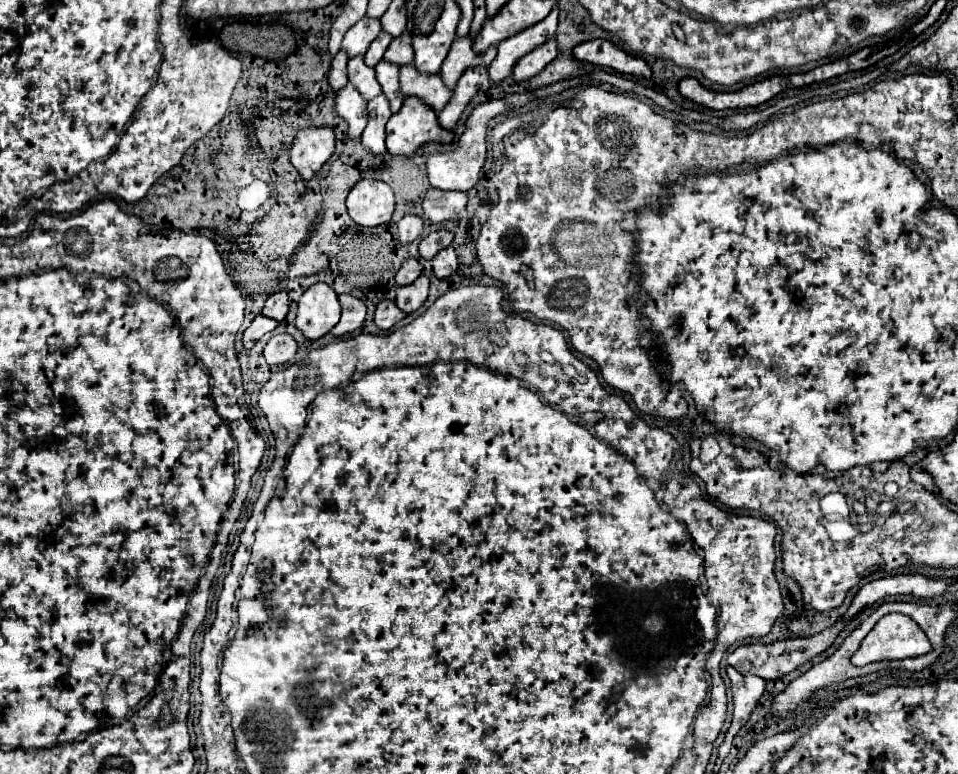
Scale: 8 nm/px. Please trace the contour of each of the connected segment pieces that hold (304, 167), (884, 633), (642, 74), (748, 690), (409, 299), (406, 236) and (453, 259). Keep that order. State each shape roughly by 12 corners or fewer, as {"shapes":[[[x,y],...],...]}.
{"shapes":[[[305,128],[291,164],[311,180],[335,152],[331,128]],[[903,614],[881,618],[851,657],[855,666],[931,650]],[[589,40],[573,56],[621,74],[651,78],[645,60],[609,40]],[[727,666],[733,720],[719,746],[729,752],[733,736],[749,720],[765,680]],[[421,274],[413,284],[399,286],[395,304],[405,314],[427,300],[429,278]],[[419,216],[399,220],[399,242],[411,244],[419,238],[423,220]],[[443,248],[433,260],[433,274],[447,280],[457,272],[455,248]]]}

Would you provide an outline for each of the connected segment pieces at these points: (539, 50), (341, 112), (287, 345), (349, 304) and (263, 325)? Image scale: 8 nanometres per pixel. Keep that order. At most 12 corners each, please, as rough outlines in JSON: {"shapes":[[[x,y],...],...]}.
{"shapes":[[[549,40],[525,54],[513,68],[517,82],[531,80],[557,58]],[[353,84],[337,92],[335,112],[359,138],[367,124],[367,102]],[[275,334],[263,354],[269,366],[287,364],[297,354],[289,334]],[[341,294],[341,320],[333,336],[357,332],[365,322],[365,304]],[[257,314],[243,332],[243,346],[253,348],[267,332],[277,328],[275,320]]]}

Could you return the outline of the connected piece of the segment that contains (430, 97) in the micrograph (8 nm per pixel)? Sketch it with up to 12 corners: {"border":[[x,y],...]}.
{"border":[[401,66],[399,84],[405,96],[417,96],[441,112],[451,90],[439,74],[419,74]]}

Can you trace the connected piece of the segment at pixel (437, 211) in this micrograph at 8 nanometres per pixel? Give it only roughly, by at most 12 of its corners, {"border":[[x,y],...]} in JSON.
{"border":[[429,188],[423,212],[433,224],[457,218],[465,192]]}

